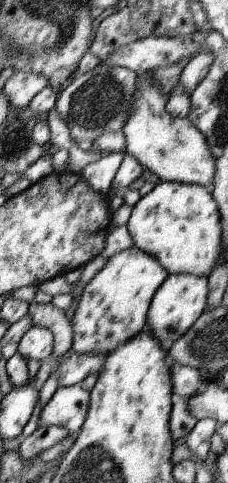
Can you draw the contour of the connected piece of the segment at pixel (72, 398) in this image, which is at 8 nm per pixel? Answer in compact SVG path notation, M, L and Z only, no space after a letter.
M80 383L74 387L58 387L38 417L38 427L64 427L72 435L84 425L90 405L90 391Z

